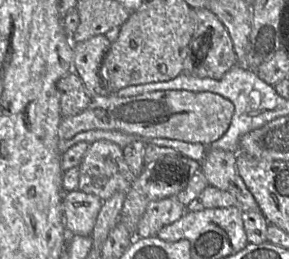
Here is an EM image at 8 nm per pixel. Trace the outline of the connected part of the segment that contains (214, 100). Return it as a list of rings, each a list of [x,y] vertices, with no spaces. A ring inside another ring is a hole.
[[[161,90],[132,97],[118,97],[113,92],[91,99],[89,106],[74,116],[62,117],[60,139],[69,140],[89,130],[116,130],[147,138],[166,138],[209,146],[228,130],[234,105],[213,92]]]

